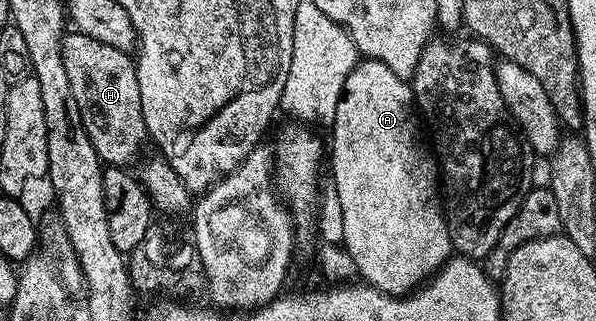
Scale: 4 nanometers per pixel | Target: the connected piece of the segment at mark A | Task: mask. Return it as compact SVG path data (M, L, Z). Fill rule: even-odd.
M359 59L357 66L352 70L352 74L348 74L348 82L344 82L340 106L336 106L336 118L332 125L334 141L328 144L328 166L330 162L330 168L334 171L332 179L340 196L340 207L344 212L344 236L342 240L344 249L352 256L352 261L356 264L357 275L365 283L370 284L376 290L387 292L390 296L405 296L415 291L419 286L425 284L434 273L439 272L442 265L451 259L452 256L450 235L446 225L444 200L441 195L438 197L438 188L440 192L440 176L436 171L436 160L432 155L431 149L428 147L427 141L426 144L422 141L422 136L418 133L417 123L419 124L419 121L416 119L413 87L396 74L392 74L392 70L388 70L388 66L384 66L379 60Z

